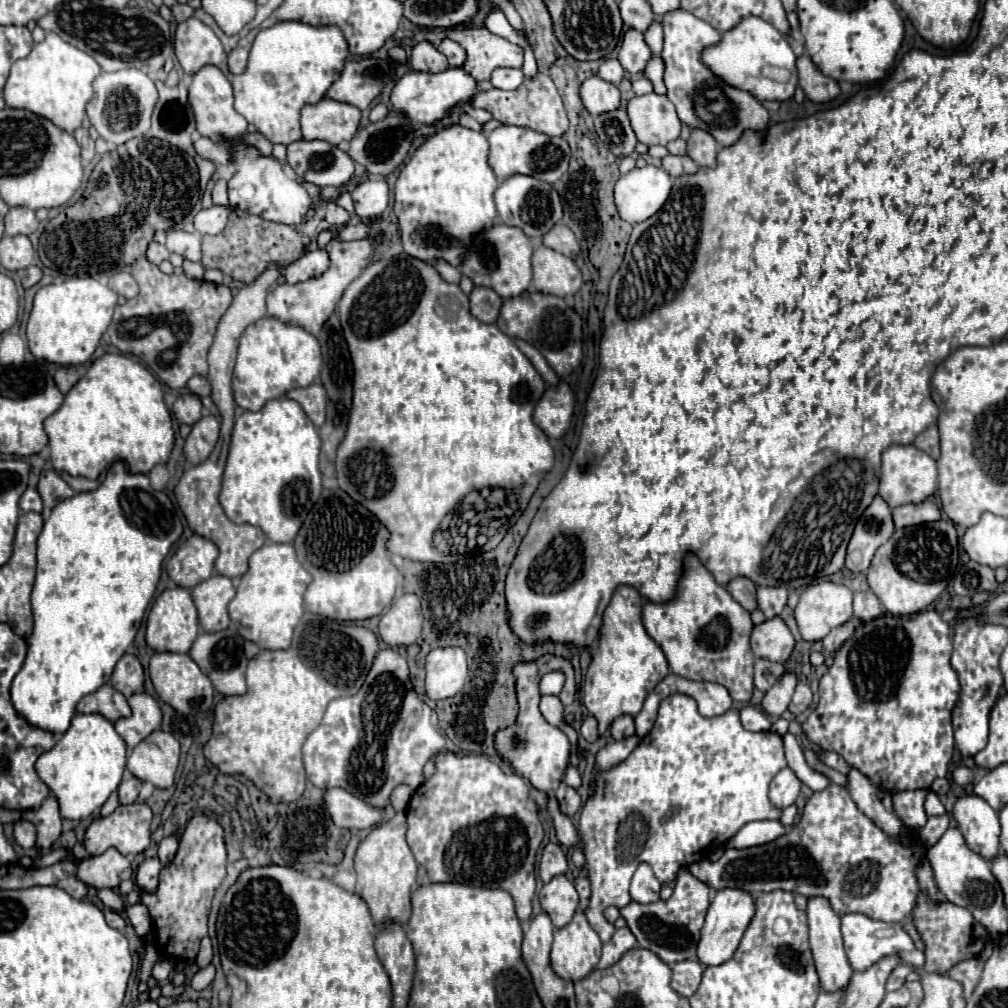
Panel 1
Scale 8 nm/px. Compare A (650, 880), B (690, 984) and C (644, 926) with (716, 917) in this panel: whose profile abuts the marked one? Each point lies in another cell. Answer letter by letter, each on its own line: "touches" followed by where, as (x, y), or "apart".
A: apart
B: touches (700, 962)
C: touches (703, 924)

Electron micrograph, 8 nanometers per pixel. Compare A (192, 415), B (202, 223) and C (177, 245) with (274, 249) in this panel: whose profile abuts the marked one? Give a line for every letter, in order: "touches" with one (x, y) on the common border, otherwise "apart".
A: apart
B: touches (224, 227)
C: touches (200, 248)

